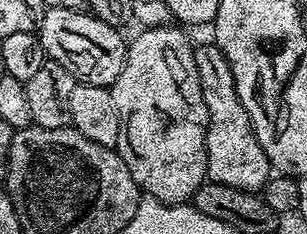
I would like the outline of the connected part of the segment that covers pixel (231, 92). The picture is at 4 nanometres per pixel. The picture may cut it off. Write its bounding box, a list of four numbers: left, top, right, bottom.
[194,44,273,191]

